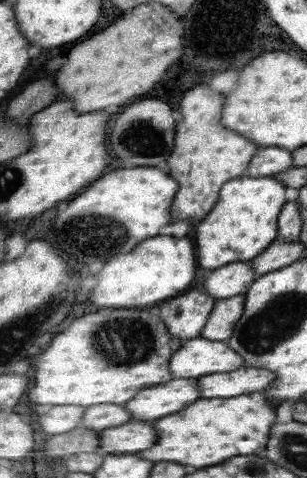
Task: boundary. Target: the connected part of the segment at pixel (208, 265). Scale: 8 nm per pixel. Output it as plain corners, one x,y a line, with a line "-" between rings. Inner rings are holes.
249,176
233,179
223,187
223,199
219,199
219,207
211,211
195,229
195,243
199,243
199,259
203,259
205,269
217,269
227,263
238,261
249,262
257,255
263,253
270,243
273,243
279,234
279,211
286,205
285,184
277,181
273,176

